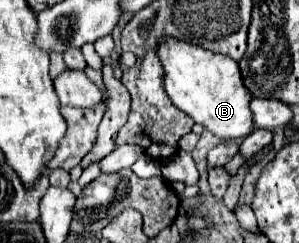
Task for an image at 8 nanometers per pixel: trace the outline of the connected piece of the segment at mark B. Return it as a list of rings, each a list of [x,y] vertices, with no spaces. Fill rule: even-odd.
[[[163,38],[157,52],[165,68],[165,92],[179,110],[221,140],[243,140],[253,132],[255,124],[249,108],[253,96],[247,92],[238,63],[233,58],[207,52],[175,38]]]

